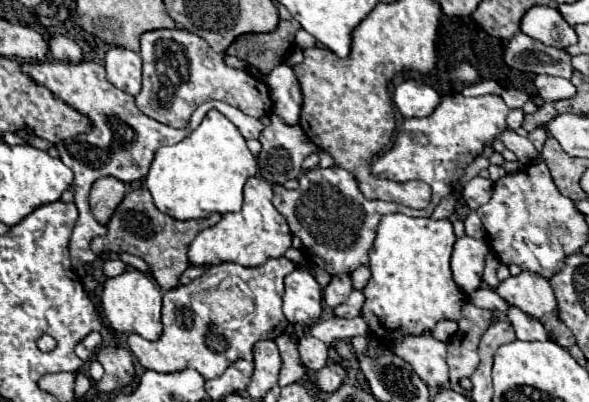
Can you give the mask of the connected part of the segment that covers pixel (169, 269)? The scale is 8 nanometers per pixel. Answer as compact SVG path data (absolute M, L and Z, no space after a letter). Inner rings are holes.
M140 187L130 191L122 203L116 207L114 215L106 223L106 235L104 237L94 237L90 247L96 253L132 253L140 259L144 259L152 267L152 277L158 281L158 285L168 291L178 285L180 275L188 269L188 245L194 241L194 237L212 225L220 221L218 213L212 213L206 219L192 219L192 221L178 221L168 217L166 213L158 211L152 195L148 189Z

